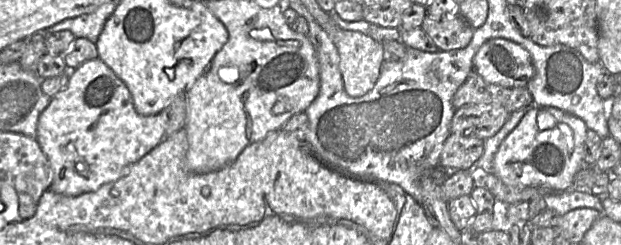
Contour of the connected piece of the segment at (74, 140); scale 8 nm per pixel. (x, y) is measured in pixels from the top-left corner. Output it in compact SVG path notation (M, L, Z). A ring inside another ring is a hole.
M93 59L71 70L65 87L40 114L36 140L52 172L50 190L65 196L94 192L119 179L130 166L155 149L165 138L162 114L144 116L134 107L127 86L100 59Z

